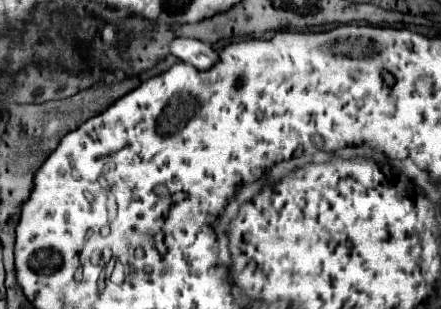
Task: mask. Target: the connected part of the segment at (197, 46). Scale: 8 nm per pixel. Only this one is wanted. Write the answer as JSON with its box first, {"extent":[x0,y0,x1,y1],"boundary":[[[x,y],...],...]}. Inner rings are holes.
{"extent":[169,37,219,69],"boundary":[[[177,37],[169,43],[169,49],[171,49],[171,55],[193,65],[195,69],[209,69],[219,59],[217,51],[199,39]]]}

